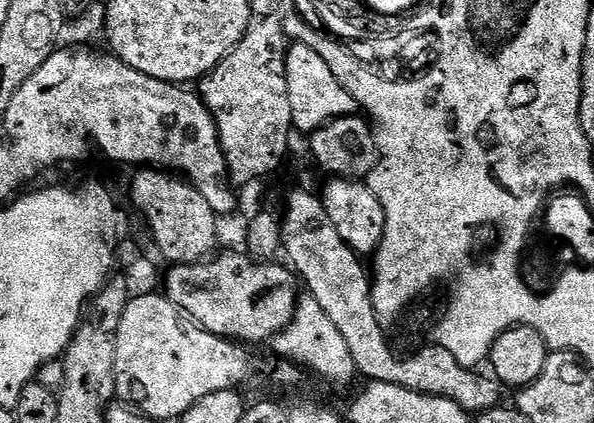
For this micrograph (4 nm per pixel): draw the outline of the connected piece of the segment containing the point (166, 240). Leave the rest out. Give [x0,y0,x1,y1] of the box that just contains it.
[133,169,219,265]

